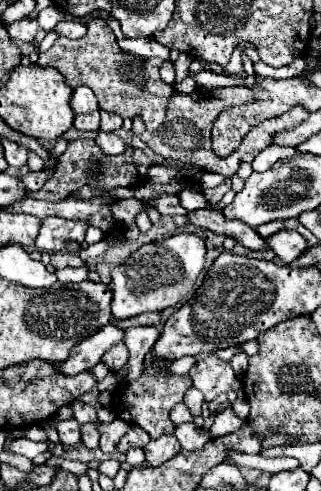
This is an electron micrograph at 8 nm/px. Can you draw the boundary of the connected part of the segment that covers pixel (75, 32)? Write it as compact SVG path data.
M62 21L62 23L56 25L54 31L60 33L60 35L66 35L70 39L78 39L78 37L82 37L86 33L86 25L76 23L76 21Z

